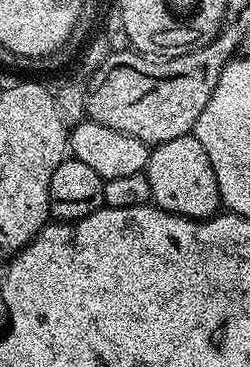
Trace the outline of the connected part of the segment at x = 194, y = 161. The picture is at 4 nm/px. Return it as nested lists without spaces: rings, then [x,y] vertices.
[[[191,135],[162,142],[151,150],[147,161],[146,176],[151,189],[151,202],[160,210],[180,214],[186,218],[211,218],[220,213],[217,176],[213,176],[213,164],[205,156],[205,148]]]

